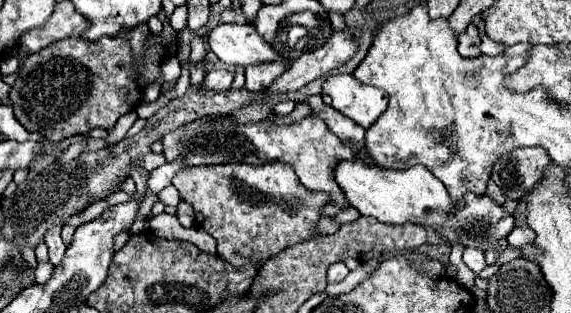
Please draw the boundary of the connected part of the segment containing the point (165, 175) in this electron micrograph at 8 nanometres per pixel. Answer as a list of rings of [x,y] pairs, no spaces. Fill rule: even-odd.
[[[174,160],[172,164],[166,162],[164,166],[152,170],[152,172],[150,172],[150,180],[148,180],[148,190],[146,190],[146,192],[158,194],[162,188],[166,188],[166,186],[172,182],[172,176],[174,176],[176,172],[180,172],[180,170],[182,170],[180,160]]]

